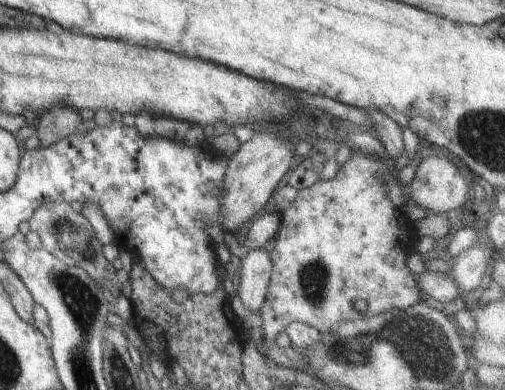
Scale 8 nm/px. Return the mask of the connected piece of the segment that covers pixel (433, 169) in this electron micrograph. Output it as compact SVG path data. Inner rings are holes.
M428 156L420 162L414 179L410 182L410 198L412 203L418 204L431 214L438 212L446 215L458 210L469 200L468 190L472 188L469 182L462 176L459 166L452 162L448 156Z

